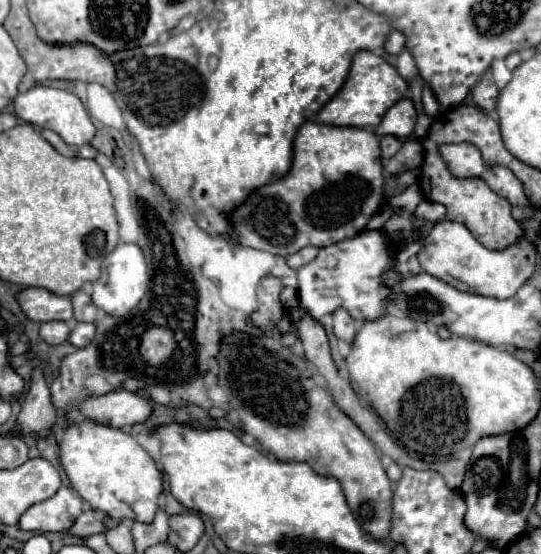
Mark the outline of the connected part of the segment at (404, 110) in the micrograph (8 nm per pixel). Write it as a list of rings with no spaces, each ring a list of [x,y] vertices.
[[[410,99],[398,101],[392,109],[388,109],[388,113],[382,117],[382,123],[376,127],[376,135],[384,137],[384,135],[392,135],[398,139],[406,139],[412,135],[416,125],[416,109],[414,103]]]

